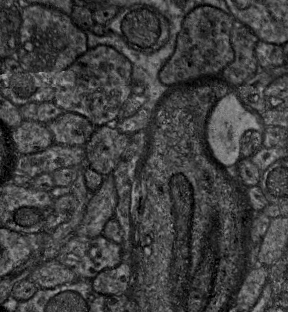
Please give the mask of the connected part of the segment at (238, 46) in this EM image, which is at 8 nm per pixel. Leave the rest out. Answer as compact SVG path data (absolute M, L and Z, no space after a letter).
M238 20L234 21L231 44L235 58L219 76L232 88L236 89L245 83L260 69L255 54L255 47L259 40L249 27Z

